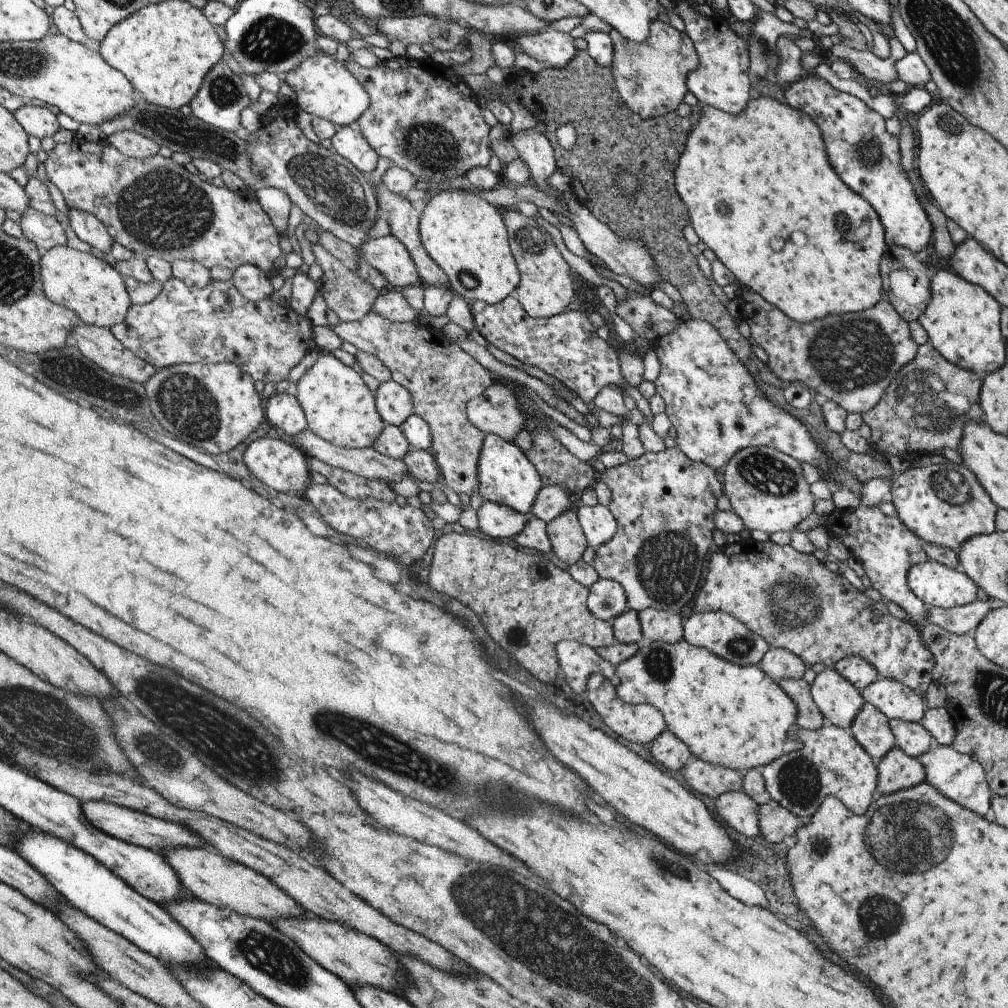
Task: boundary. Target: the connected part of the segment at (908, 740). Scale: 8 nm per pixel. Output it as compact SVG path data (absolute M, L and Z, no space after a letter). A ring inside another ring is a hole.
M889 719L889 725L894 733L896 746L908 756L918 758L930 750L933 736L922 723Z

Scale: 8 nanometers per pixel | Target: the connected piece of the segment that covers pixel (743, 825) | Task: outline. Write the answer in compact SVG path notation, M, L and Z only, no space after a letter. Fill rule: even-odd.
M742 790L721 794L716 801L716 812L736 832L744 836L760 834L759 805Z

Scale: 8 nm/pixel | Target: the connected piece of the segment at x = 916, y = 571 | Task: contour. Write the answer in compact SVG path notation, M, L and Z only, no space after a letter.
M932 559L911 566L907 581L910 590L932 607L964 606L983 596L967 574Z

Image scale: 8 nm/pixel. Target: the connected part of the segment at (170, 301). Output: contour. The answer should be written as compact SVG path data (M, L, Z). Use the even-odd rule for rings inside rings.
M172 276L163 284L162 292L154 300L145 305L132 304L124 322L109 329L128 350L156 369L192 363L234 363L251 374L253 379L264 383L279 383L288 379L290 370L306 356L306 352L316 346L310 338L313 324L310 324L308 317L297 315L288 304L276 303L270 297L256 302L248 300L232 284L232 278L225 281L211 280L204 288L196 288Z

